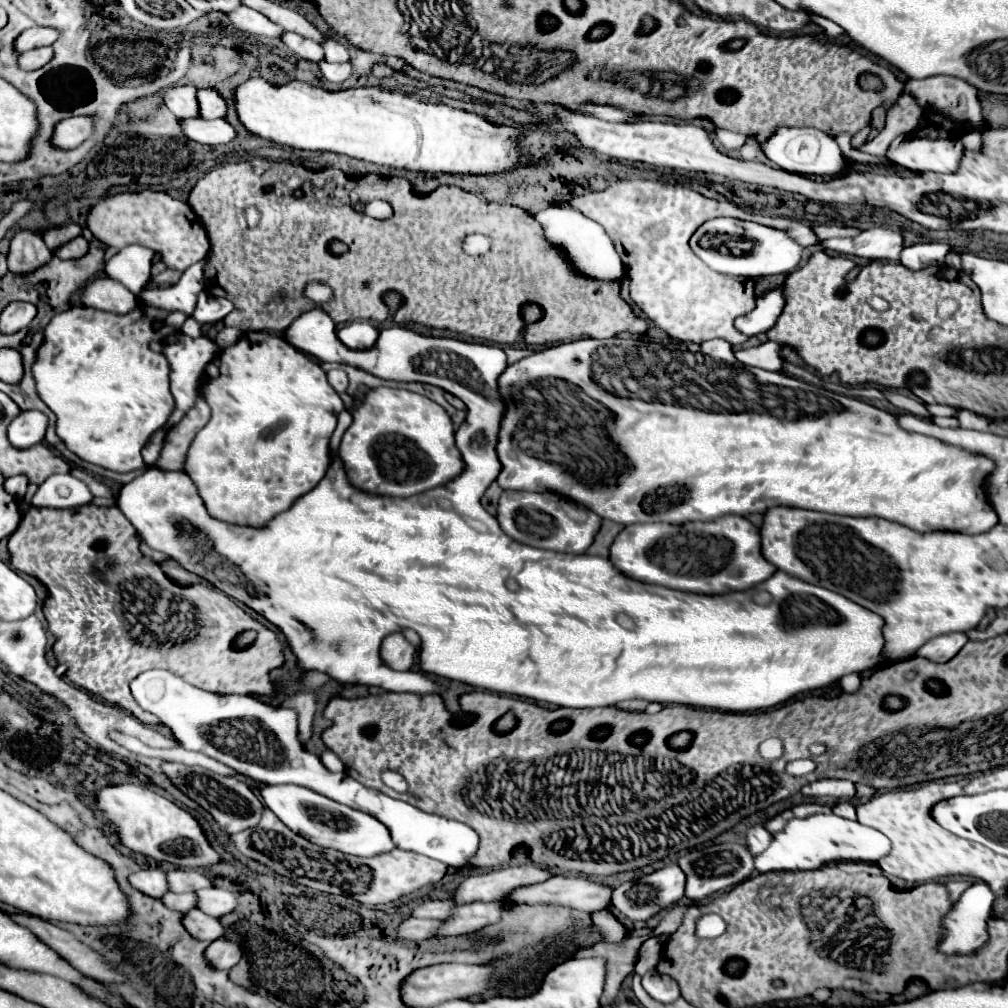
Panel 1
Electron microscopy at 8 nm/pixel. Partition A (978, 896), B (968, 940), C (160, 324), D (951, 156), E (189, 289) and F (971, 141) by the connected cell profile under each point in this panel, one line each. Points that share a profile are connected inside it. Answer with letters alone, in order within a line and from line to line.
A B
C
D
E
F

